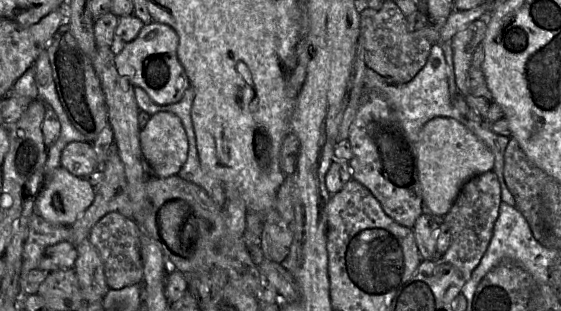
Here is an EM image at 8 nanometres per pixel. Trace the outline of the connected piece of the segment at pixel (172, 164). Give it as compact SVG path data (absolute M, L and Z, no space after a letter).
M171 112L151 115L140 131L142 154L152 174L177 175L188 155L188 138L182 121Z

